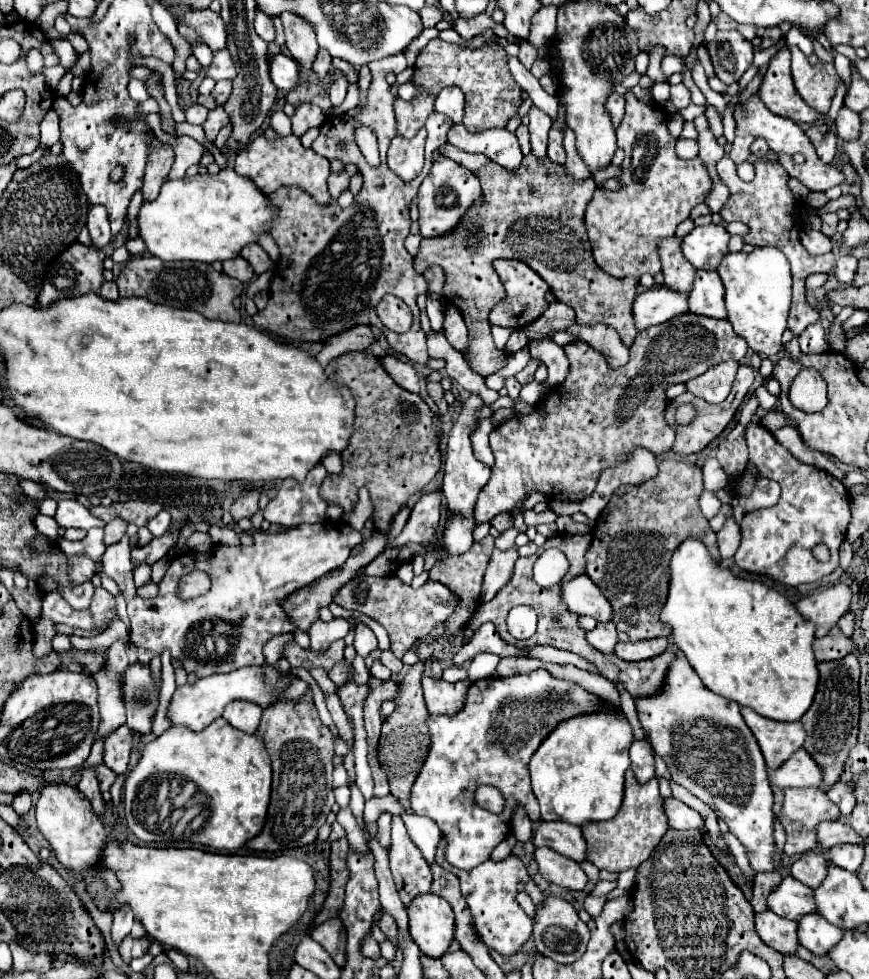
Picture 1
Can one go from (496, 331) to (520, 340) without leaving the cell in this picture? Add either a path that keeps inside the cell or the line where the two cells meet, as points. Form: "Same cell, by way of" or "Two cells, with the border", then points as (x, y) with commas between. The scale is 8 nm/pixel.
Two cells, with the border (505, 350), (506, 342), (508, 342), (510, 336), (512, 336), (512, 334), (516, 332), (516, 329)

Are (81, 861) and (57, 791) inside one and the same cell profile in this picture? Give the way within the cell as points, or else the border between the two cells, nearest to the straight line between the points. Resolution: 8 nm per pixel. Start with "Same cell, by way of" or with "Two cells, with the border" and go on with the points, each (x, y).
Same cell, by way of (70, 826)

